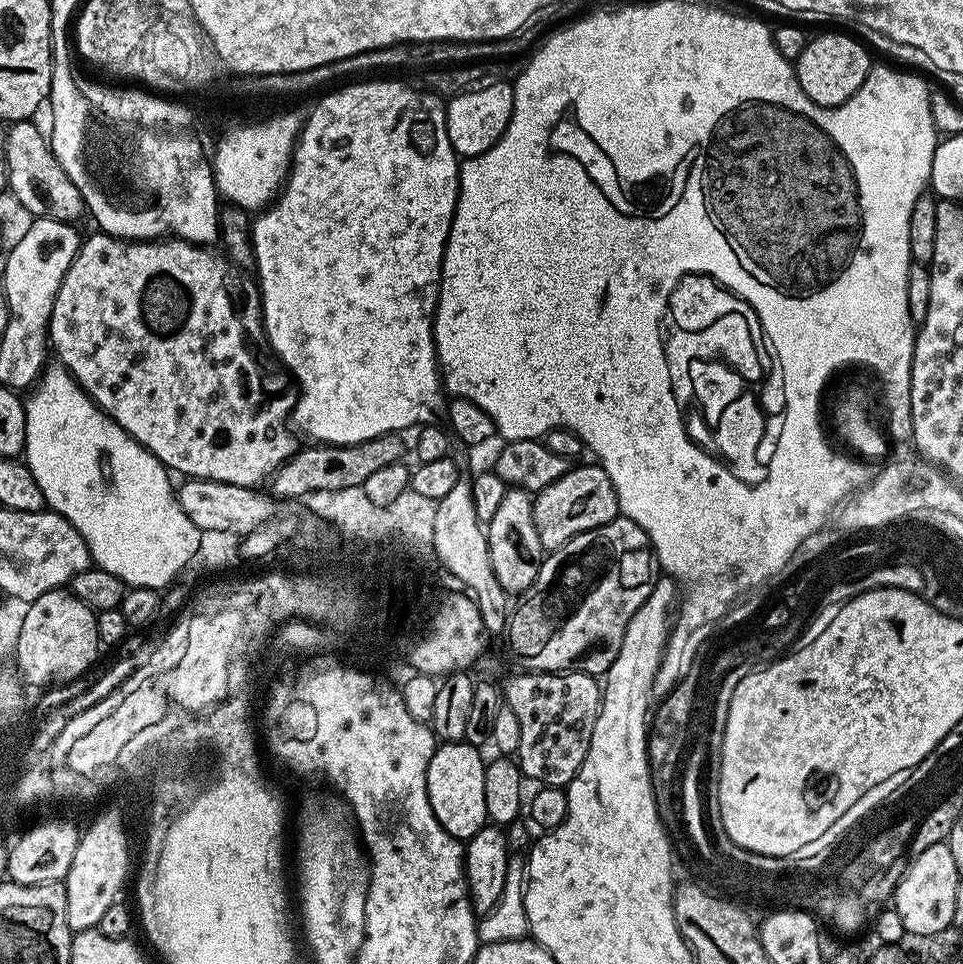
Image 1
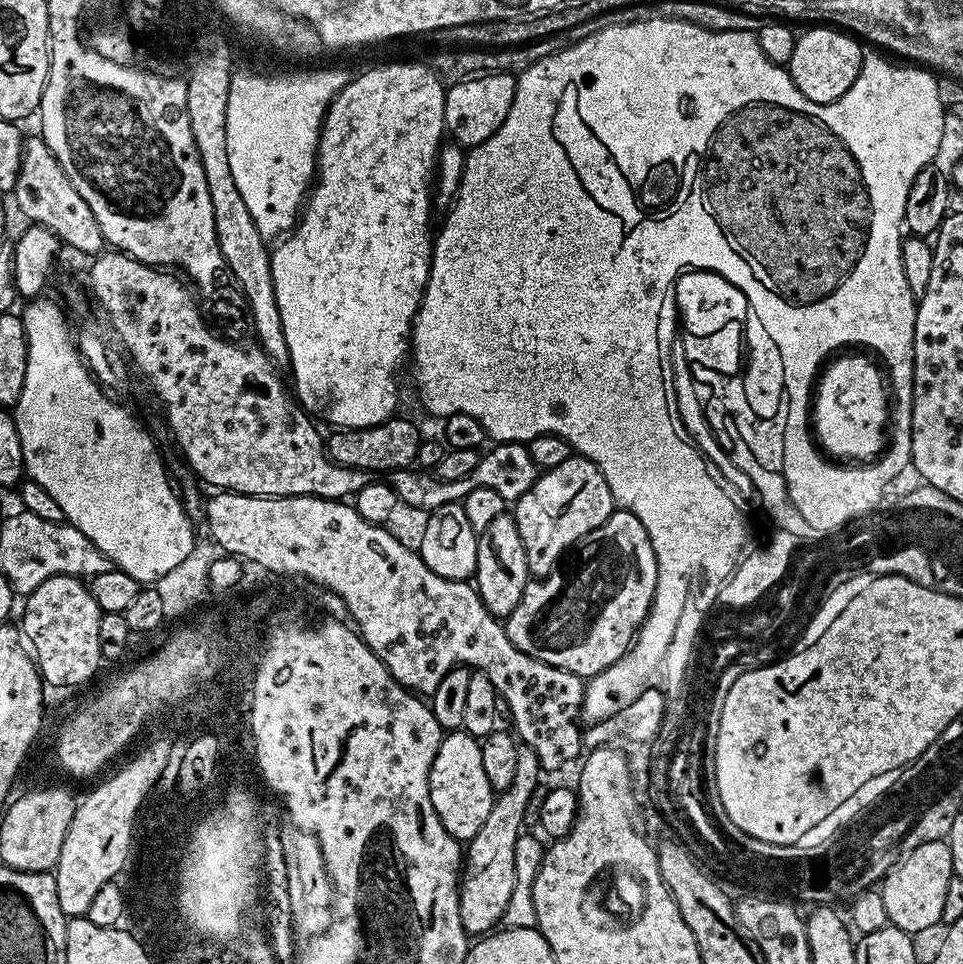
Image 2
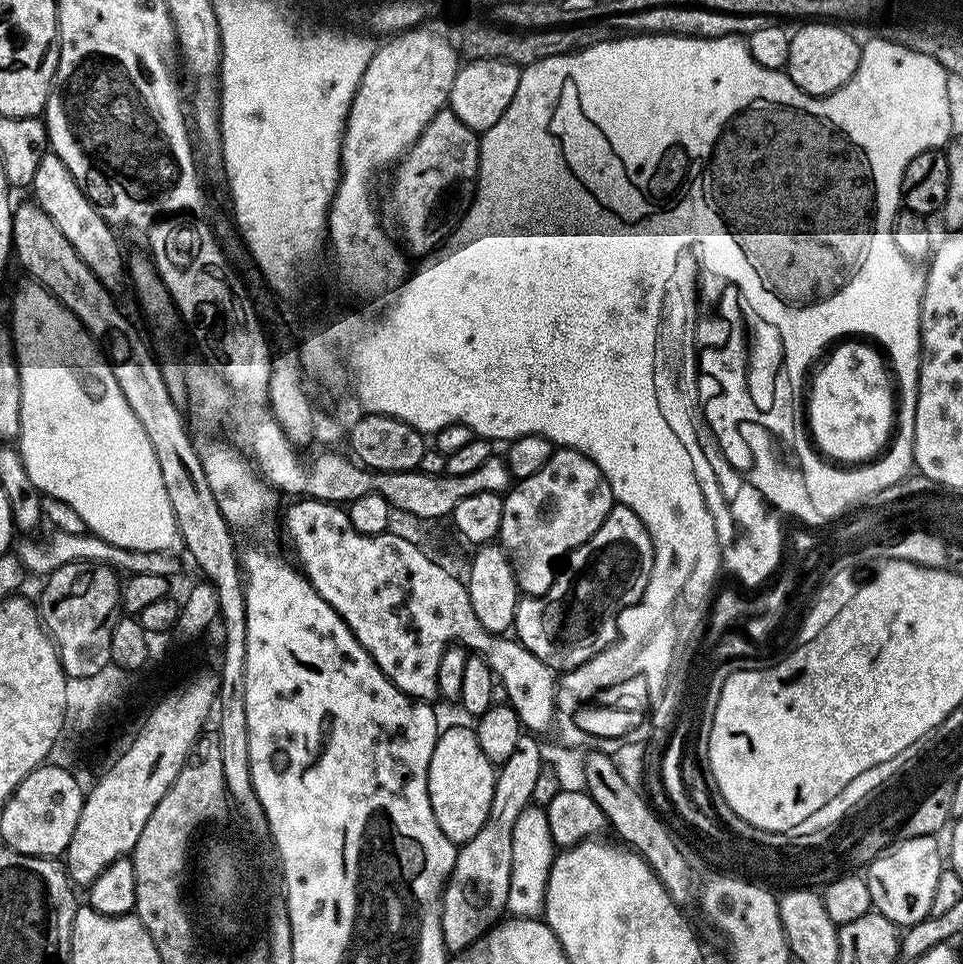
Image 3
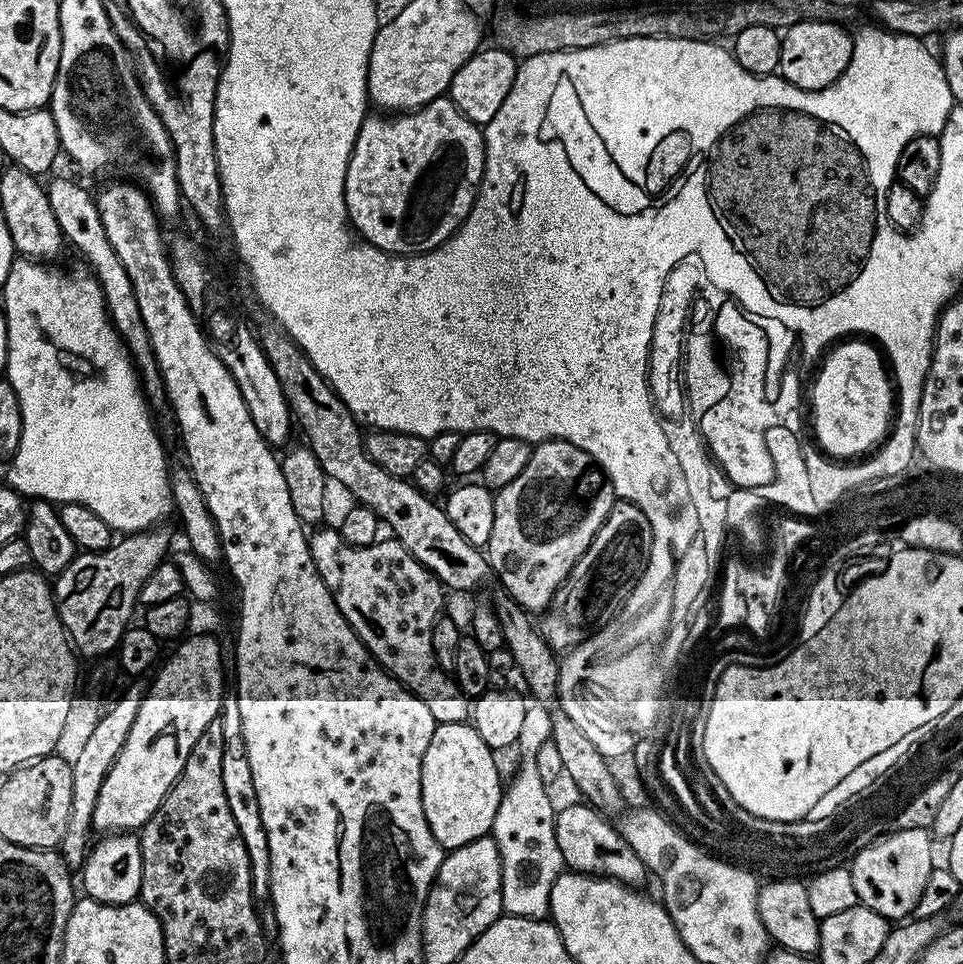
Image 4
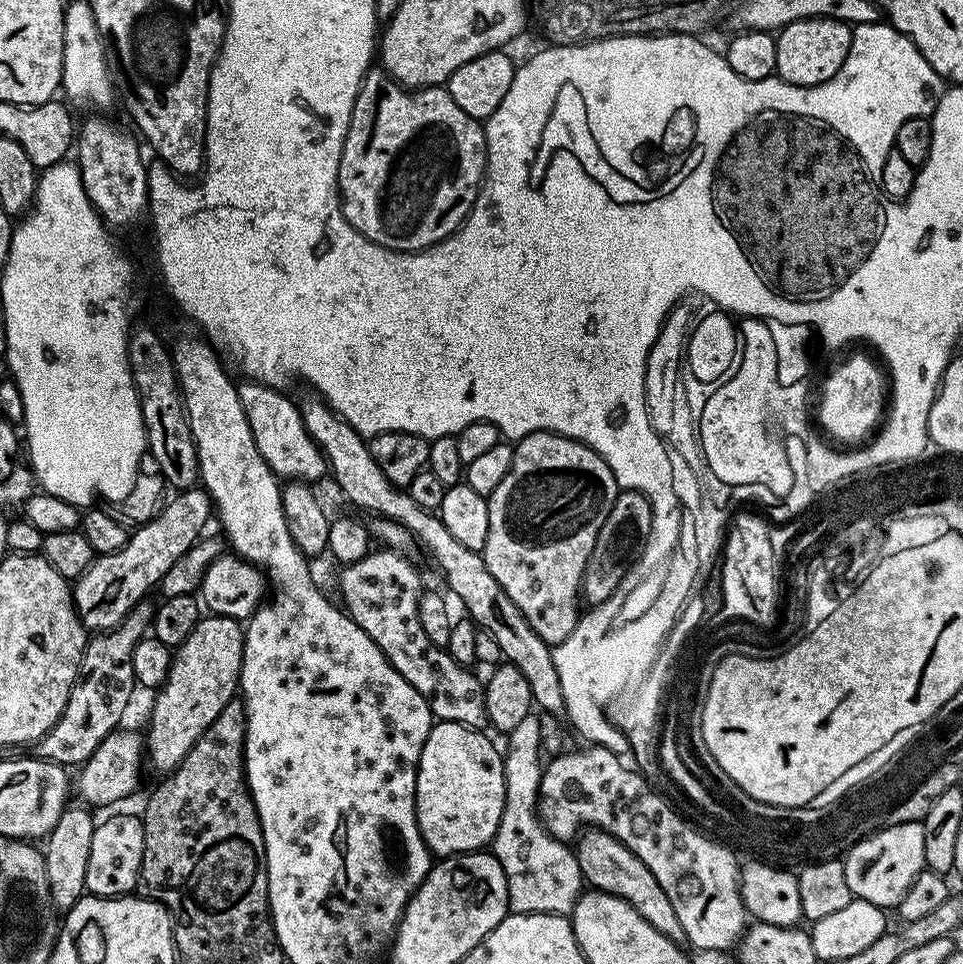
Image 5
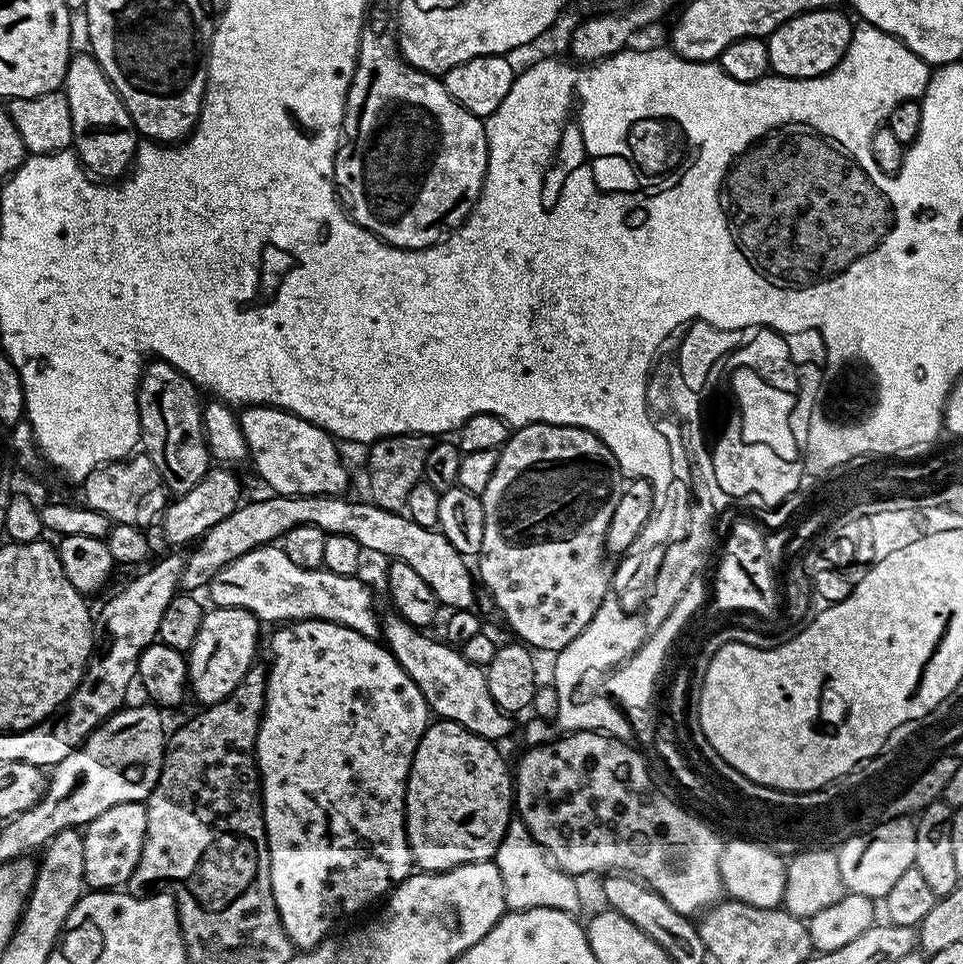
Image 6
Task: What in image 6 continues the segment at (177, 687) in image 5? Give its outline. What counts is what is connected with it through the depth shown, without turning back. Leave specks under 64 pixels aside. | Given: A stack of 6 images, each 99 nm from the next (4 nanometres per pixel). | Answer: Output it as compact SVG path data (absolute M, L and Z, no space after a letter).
M209 607L202 618L202 627L198 630L198 638L194 638L194 646L186 654L188 661L188 687L191 695L201 700L201 705L207 706L222 702L242 682L246 670L250 670L257 659L256 647L260 644L261 621L256 619L250 610L241 608Z

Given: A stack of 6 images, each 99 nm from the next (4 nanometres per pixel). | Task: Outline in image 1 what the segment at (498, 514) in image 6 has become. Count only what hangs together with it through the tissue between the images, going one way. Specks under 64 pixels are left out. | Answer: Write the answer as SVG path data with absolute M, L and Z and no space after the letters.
M592 464L586 465L585 468L569 467L567 474L558 478L558 482L546 486L546 490L535 493L532 501L534 526L538 530L538 538L544 549L560 548L579 532L615 520L620 512L620 503L610 478L603 468Z

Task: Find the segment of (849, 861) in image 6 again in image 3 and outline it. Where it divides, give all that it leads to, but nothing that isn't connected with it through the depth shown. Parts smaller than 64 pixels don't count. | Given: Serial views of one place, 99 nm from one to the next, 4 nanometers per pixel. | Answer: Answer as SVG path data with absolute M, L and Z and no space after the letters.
M935 835L901 840L867 865L866 879L873 909L890 918L890 922L907 926L930 915L930 902L934 902L938 878L946 867L945 861L940 861L938 840Z

